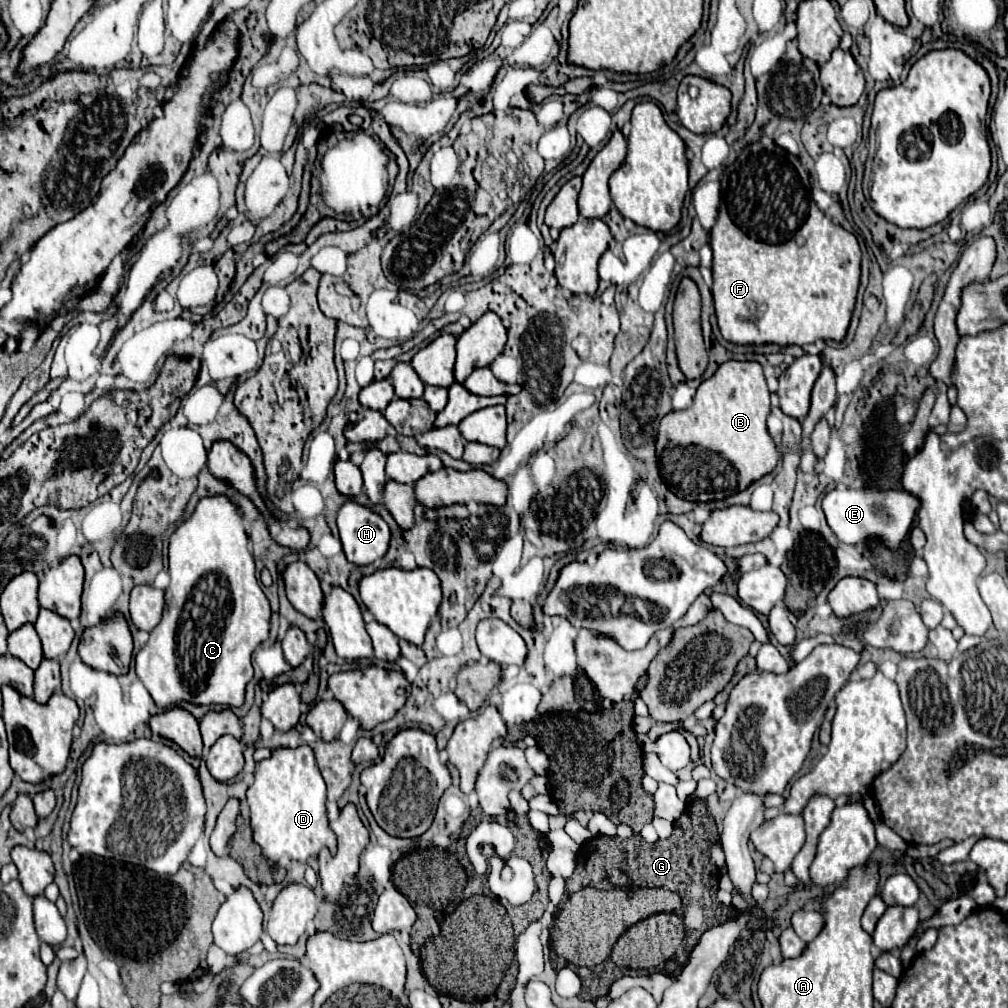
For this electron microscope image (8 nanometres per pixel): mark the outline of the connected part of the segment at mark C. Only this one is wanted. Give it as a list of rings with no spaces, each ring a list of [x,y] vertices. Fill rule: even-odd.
[[[211,495],[211,497],[203,497],[193,515],[183,521],[175,533],[169,537],[169,575],[171,575],[171,585],[167,589],[167,595],[165,595],[165,611],[163,611],[163,619],[161,623],[151,631],[151,637],[149,641],[145,643],[145,647],[137,653],[135,657],[135,671],[137,671],[137,677],[143,685],[147,685],[151,697],[155,697],[155,703],[159,707],[175,707],[175,705],[181,705],[183,701],[189,701],[189,703],[197,703],[197,705],[213,705],[213,703],[221,703],[221,705],[233,705],[233,707],[239,707],[243,703],[243,695],[245,695],[245,685],[249,683],[249,679],[253,677],[253,667],[251,667],[251,653],[257,649],[257,645],[261,641],[267,639],[269,635],[269,617],[271,617],[271,609],[269,609],[269,601],[267,597],[263,595],[257,579],[255,579],[255,561],[253,561],[253,553],[249,551],[249,537],[243,529],[243,517],[239,513],[239,507],[231,501],[231,497],[227,495]]]

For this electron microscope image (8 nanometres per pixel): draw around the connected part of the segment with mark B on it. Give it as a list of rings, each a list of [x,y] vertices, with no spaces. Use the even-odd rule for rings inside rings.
[[[725,361],[713,377],[697,387],[693,403],[683,411],[667,413],[659,423],[657,457],[665,485],[687,501],[717,501],[743,491],[749,483],[771,473],[779,461],[779,451],[767,431],[769,389],[763,367],[757,361]]]

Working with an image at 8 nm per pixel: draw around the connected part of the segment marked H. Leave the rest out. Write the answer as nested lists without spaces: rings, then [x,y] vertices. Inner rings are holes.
[[[347,501],[337,513],[337,527],[343,551],[355,565],[373,563],[389,549],[389,525],[365,505]]]

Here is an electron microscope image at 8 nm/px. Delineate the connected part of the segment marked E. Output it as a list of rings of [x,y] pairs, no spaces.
[[[837,485],[835,489],[827,491],[823,497],[823,511],[831,531],[843,543],[859,543],[869,537],[879,537],[885,547],[897,549],[901,541],[907,537],[915,511],[919,507],[917,497],[907,491],[859,491],[847,489],[845,485]]]

